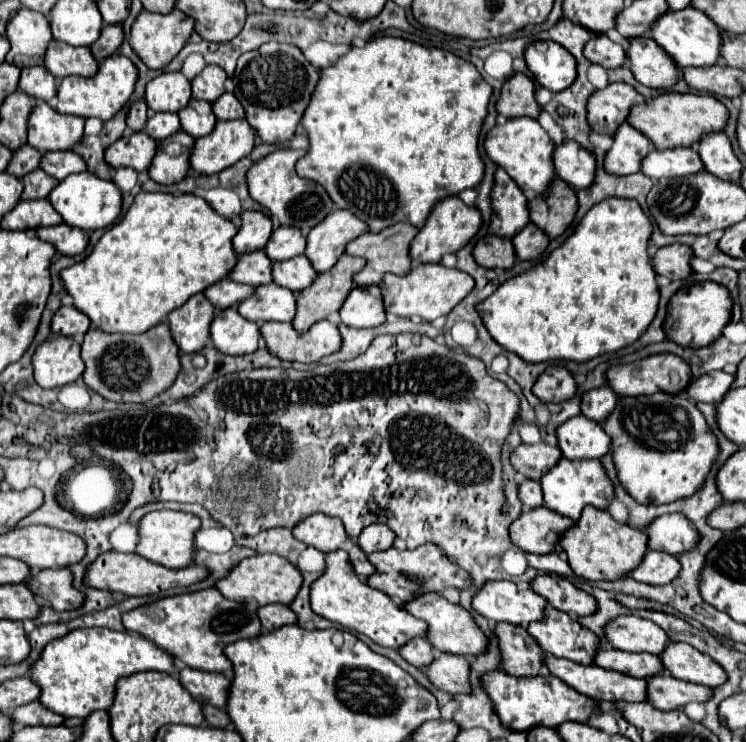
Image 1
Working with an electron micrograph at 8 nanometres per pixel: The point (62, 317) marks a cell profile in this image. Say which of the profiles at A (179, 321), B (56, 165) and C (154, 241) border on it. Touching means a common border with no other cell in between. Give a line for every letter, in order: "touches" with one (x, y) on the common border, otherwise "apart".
A: apart
B: apart
C: touches (83, 314)

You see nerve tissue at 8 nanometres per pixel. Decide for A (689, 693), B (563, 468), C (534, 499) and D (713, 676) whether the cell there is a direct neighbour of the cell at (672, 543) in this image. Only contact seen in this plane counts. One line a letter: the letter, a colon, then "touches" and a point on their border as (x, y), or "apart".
A: apart
B: apart
C: apart
D: apart

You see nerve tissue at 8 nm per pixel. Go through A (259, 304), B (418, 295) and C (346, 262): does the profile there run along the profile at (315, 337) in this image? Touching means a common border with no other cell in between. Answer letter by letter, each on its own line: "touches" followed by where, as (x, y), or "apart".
A: touches (274, 321)
B: apart
C: touches (310, 326)

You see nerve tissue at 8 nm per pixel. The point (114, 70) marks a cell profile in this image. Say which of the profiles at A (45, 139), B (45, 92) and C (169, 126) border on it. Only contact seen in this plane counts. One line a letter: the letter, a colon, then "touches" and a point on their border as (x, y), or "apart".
A: touches (68, 113)
B: touches (56, 88)
C: apart

